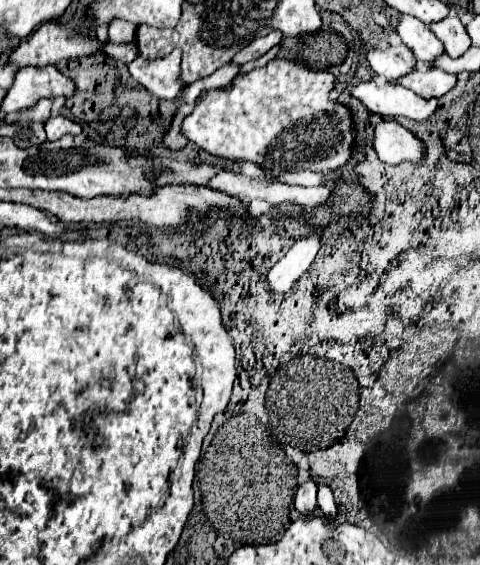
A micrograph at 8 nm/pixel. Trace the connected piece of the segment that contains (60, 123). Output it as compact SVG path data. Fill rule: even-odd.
M64 116L50 118L50 120L44 124L44 128L46 128L46 134L48 134L48 140L50 140L50 142L54 142L54 140L62 138L64 134L78 136L78 134L82 132L82 128L80 128L80 124L78 124L78 122L72 122L72 120L64 118Z

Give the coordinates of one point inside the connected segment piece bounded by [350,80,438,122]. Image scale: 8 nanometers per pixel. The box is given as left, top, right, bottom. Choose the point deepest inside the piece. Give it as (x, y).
(391, 100)

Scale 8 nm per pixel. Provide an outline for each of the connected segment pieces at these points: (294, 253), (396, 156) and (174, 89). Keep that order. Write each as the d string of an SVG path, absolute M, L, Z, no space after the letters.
M310 234L294 242L288 254L270 270L268 284L272 292L288 292L292 284L308 270L322 246L320 234Z
M384 120L374 126L372 148L388 164L400 164L404 160L420 162L424 152L424 144L394 120Z
M174 50L172 54L156 60L138 56L128 64L128 72L140 86L162 100L176 100L188 86L180 78L180 50Z

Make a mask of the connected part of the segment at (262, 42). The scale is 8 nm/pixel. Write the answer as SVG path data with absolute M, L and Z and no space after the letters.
M272 30L270 34L266 34L266 36L262 36L262 38L256 38L256 40L250 42L244 50L240 50L238 54L234 54L232 64L242 66L242 64L246 64L246 62L250 62L250 60L260 58L260 56L266 54L272 46L276 46L280 40L282 40L282 34L280 34L278 30Z

